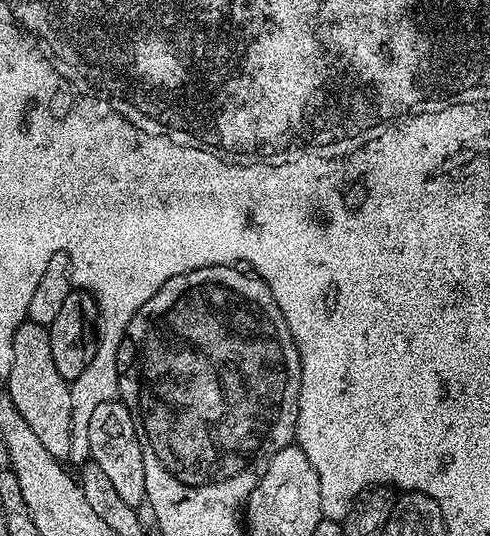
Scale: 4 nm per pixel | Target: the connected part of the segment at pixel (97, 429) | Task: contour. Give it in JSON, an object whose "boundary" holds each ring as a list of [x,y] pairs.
{"boundary":[[[104,401],[93,409],[93,417],[89,417],[89,449],[90,462],[101,465],[101,470],[109,476],[109,482],[115,486],[125,505],[139,509],[144,506],[147,494],[145,493],[145,457],[141,453],[141,441],[137,437],[135,422],[131,411],[122,401]]]}

